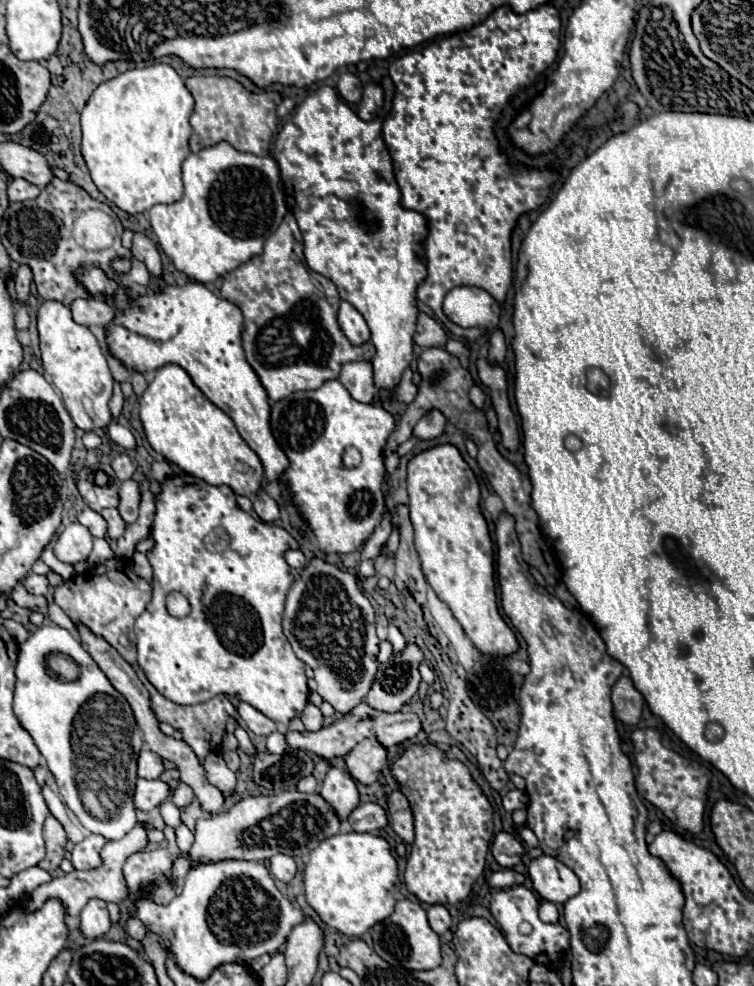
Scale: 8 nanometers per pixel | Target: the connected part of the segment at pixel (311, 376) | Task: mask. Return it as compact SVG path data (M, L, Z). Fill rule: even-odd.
M292 214L266 240L262 256L252 258L224 276L220 296L230 298L242 310L242 346L246 360L272 400L282 400L298 390L318 390L326 380L338 378L342 364L372 360L372 344L354 348L342 334L336 320L340 306L336 286L332 280L308 270L302 252L302 234ZM288 344L296 344L300 350L272 350L276 346L286 348Z

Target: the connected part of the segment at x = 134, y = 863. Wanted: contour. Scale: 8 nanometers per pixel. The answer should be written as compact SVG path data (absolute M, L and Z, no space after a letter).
M170 826L164 828L164 834L168 834L168 840L170 840L168 850L141 851L132 854L126 860L124 878L126 878L130 892L140 888L142 884L160 880L160 878L164 878L164 874L170 872L178 846L174 844L174 830Z

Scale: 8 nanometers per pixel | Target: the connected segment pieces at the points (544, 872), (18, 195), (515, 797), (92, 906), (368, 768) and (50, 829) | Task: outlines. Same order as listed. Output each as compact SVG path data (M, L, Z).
M540 856L532 860L528 866L528 876L538 896L554 904L564 904L568 898L580 892L576 874L552 856Z
M14 178L8 184L8 200L10 202L22 202L22 200L32 200L40 194L38 186L26 182L24 178Z
M510 790L504 798L502 798L502 804L506 808L506 812L514 812L518 808L526 808L528 806L528 798L522 790Z
M98 898L88 900L80 914L80 930L88 938L98 938L110 930L110 918L104 900Z
M372 738L362 740L346 756L348 774L362 786L370 786L380 778L382 768L386 766L386 750Z
M48 816L46 824L44 824L44 840L46 840L46 858L40 866L48 872L56 872L64 858L68 838L66 838L62 824L54 816Z

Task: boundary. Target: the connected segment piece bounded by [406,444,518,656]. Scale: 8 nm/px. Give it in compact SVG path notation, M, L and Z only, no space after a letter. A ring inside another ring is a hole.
M442 444L410 460L406 484L416 550L428 584L452 610L478 652L490 656L514 654L518 650L518 640L496 606L494 550L488 524L478 506L480 486L474 472L462 460L456 446Z

